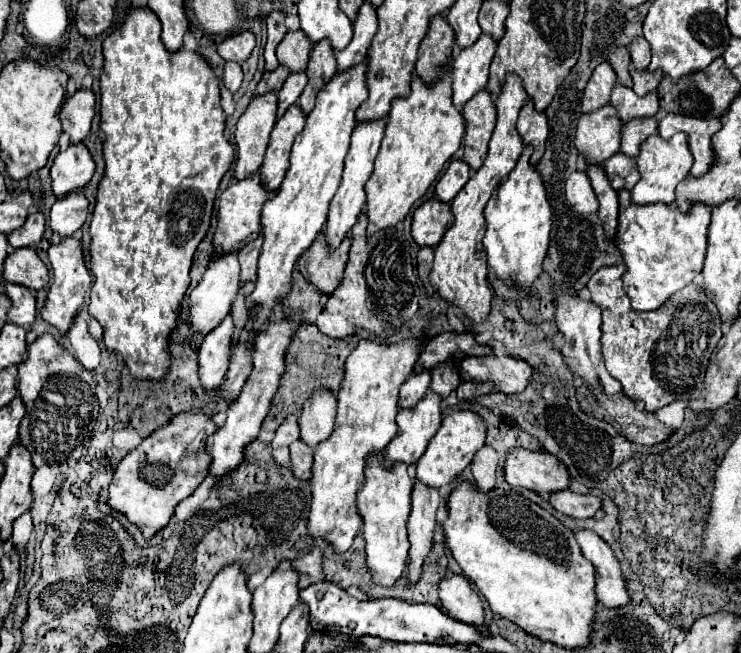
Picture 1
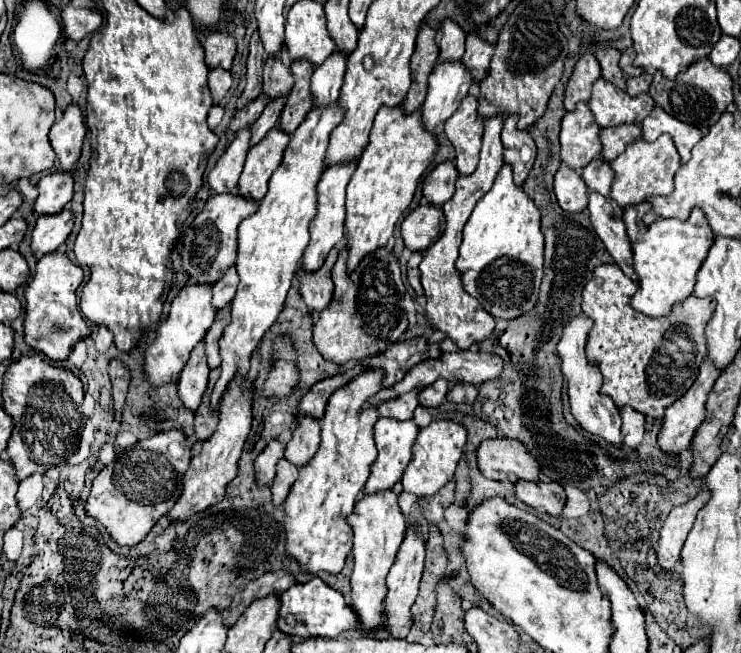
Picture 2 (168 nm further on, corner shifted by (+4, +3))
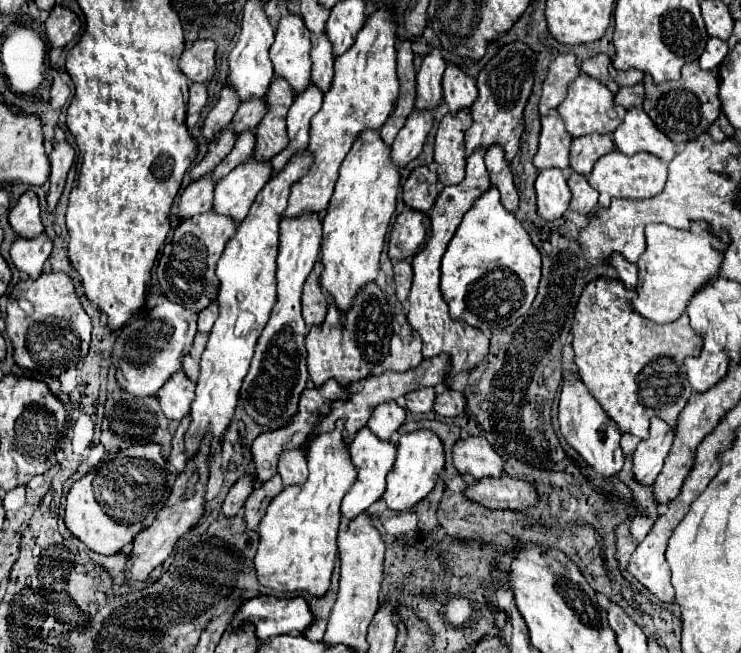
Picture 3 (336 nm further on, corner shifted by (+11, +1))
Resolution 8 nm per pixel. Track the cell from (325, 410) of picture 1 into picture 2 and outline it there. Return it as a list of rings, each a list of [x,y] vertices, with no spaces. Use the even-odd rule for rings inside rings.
[[[302,417],[292,431],[292,439],[286,445],[284,457],[294,467],[302,467],[316,455],[318,443],[320,443],[320,421],[308,421],[308,417]]]

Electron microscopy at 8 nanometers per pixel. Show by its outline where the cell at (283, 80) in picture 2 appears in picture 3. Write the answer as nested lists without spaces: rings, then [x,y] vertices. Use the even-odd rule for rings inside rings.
[[[249,99],[249,103],[243,103],[235,113],[233,129],[237,133],[255,129],[257,123],[263,119],[263,115],[265,115],[265,99]]]

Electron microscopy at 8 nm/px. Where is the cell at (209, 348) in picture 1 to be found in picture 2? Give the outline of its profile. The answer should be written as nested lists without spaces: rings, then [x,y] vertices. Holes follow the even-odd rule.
[[[200,343],[200,347],[196,347],[192,351],[192,357],[188,359],[188,363],[184,365],[184,369],[178,377],[178,397],[186,409],[190,409],[190,411],[198,409],[202,395],[206,391],[208,373],[210,373],[210,369],[204,361],[204,343]]]

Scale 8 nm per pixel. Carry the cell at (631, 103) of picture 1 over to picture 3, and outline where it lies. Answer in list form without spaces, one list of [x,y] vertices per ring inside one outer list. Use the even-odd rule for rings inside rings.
[[[581,73],[581,75],[569,85],[567,99],[557,107],[557,111],[559,111],[559,115],[563,117],[565,127],[567,127],[567,131],[569,131],[573,137],[591,135],[591,133],[603,133],[603,135],[605,135],[605,133],[613,133],[613,131],[619,127],[619,123],[621,123],[621,119],[625,117],[625,113],[627,113],[625,107],[617,107],[617,105],[613,103],[613,95],[609,93],[609,89],[607,89],[601,81],[597,81],[597,79],[593,79],[593,77],[585,75],[585,73]]]

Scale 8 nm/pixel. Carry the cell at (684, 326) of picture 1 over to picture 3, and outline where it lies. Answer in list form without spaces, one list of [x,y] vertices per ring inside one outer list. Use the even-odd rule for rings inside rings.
[[[605,277],[593,279],[591,283],[585,285],[579,303],[575,307],[571,335],[573,335],[575,363],[579,367],[579,375],[585,387],[589,389],[589,393],[601,403],[601,407],[605,407],[607,415],[619,425],[621,431],[627,431],[639,439],[647,439],[649,419],[653,415],[659,415],[669,425],[675,425],[679,413],[687,405],[693,389],[689,387],[683,361],[687,355],[701,353],[703,337],[691,329],[687,313],[683,313],[673,323],[655,325],[631,309],[631,299],[633,299],[633,291],[623,287],[621,281],[605,279]]]

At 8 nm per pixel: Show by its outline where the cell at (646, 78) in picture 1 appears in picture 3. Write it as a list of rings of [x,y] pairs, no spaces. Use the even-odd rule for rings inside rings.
[[[631,85],[631,87],[619,87],[619,93],[615,95],[615,103],[623,105],[625,109],[631,109],[635,105],[643,103],[643,85]]]

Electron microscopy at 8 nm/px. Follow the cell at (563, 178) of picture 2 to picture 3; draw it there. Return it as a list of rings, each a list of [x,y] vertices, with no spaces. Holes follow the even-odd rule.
[[[543,169],[535,181],[537,209],[543,219],[559,219],[569,209],[569,185],[561,169]]]

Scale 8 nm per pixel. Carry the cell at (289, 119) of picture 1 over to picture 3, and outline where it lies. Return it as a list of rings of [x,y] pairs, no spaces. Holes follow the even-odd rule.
[[[249,157],[245,165],[241,163],[217,183],[213,209],[241,223],[249,213],[249,207],[253,205],[257,193],[269,181],[271,169],[273,167],[269,167],[269,161],[257,163],[257,159]]]

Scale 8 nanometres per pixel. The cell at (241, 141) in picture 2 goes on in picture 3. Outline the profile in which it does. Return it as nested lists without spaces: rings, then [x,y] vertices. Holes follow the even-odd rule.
[[[213,171],[203,175],[201,179],[193,181],[181,195],[179,203],[179,217],[189,219],[193,215],[211,211],[213,207],[213,193],[215,193],[215,181],[213,181]]]

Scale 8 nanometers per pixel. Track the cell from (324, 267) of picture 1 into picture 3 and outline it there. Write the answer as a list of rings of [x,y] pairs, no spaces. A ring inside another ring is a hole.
[[[317,261],[303,287],[301,305],[303,305],[303,319],[307,325],[319,325],[321,321],[325,321],[325,315],[327,315],[327,301],[319,285],[321,271],[323,271],[321,261]]]

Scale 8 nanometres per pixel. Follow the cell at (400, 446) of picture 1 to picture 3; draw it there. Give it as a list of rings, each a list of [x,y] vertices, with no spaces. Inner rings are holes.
[[[363,427],[361,431],[357,431],[357,435],[353,437],[351,445],[349,445],[349,453],[353,459],[353,465],[357,467],[357,481],[355,485],[347,491],[347,495],[343,497],[341,503],[341,513],[347,519],[357,517],[361,511],[365,511],[367,507],[371,507],[383,493],[385,493],[385,477],[389,475],[389,471],[393,469],[393,459],[397,459],[397,445],[393,445],[391,441],[381,441],[377,439],[377,435],[373,435],[373,431],[369,431],[367,427]]]

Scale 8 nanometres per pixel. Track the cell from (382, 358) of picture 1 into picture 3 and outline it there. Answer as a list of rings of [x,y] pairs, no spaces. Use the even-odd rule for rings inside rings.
[[[339,421],[329,433],[315,435],[307,447],[309,479],[303,485],[285,487],[267,507],[257,529],[259,551],[255,569],[259,583],[277,591],[309,591],[323,595],[331,585],[331,573],[337,561],[337,531],[341,525],[341,499],[353,487],[357,469],[349,461],[349,445]]]

